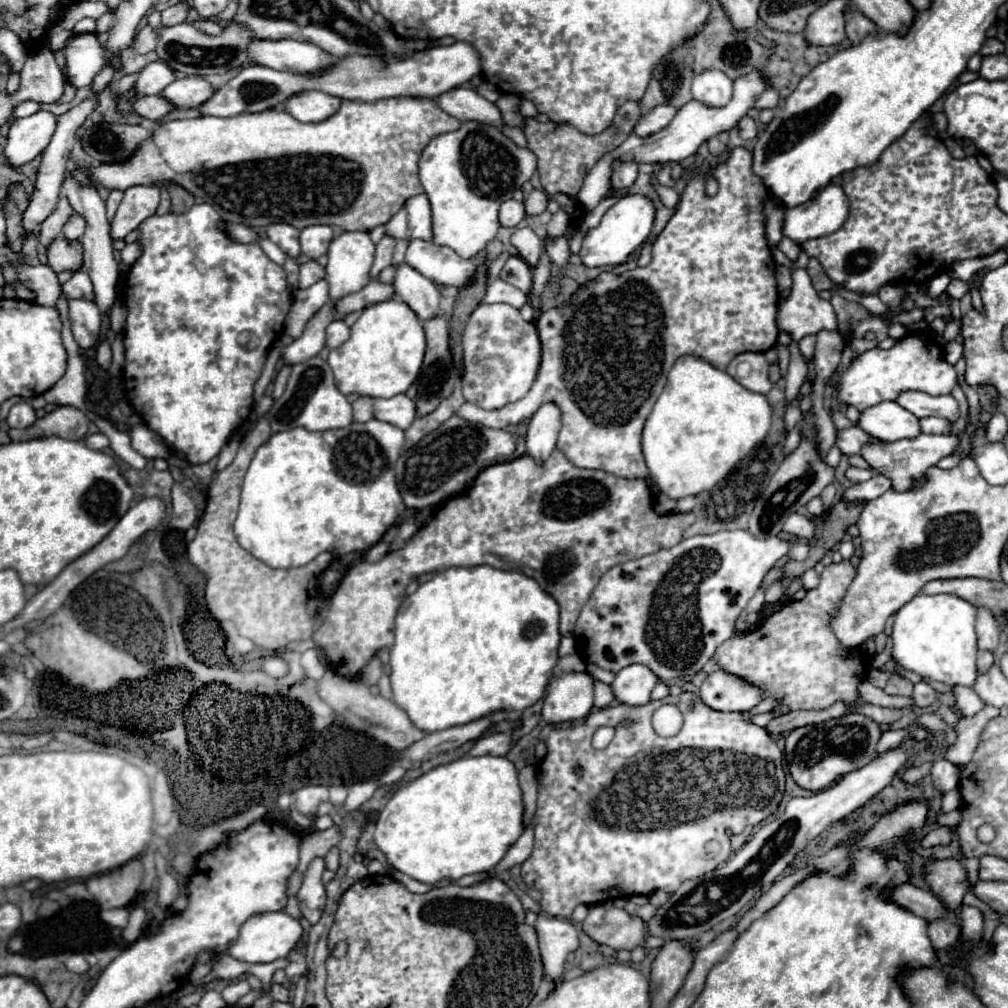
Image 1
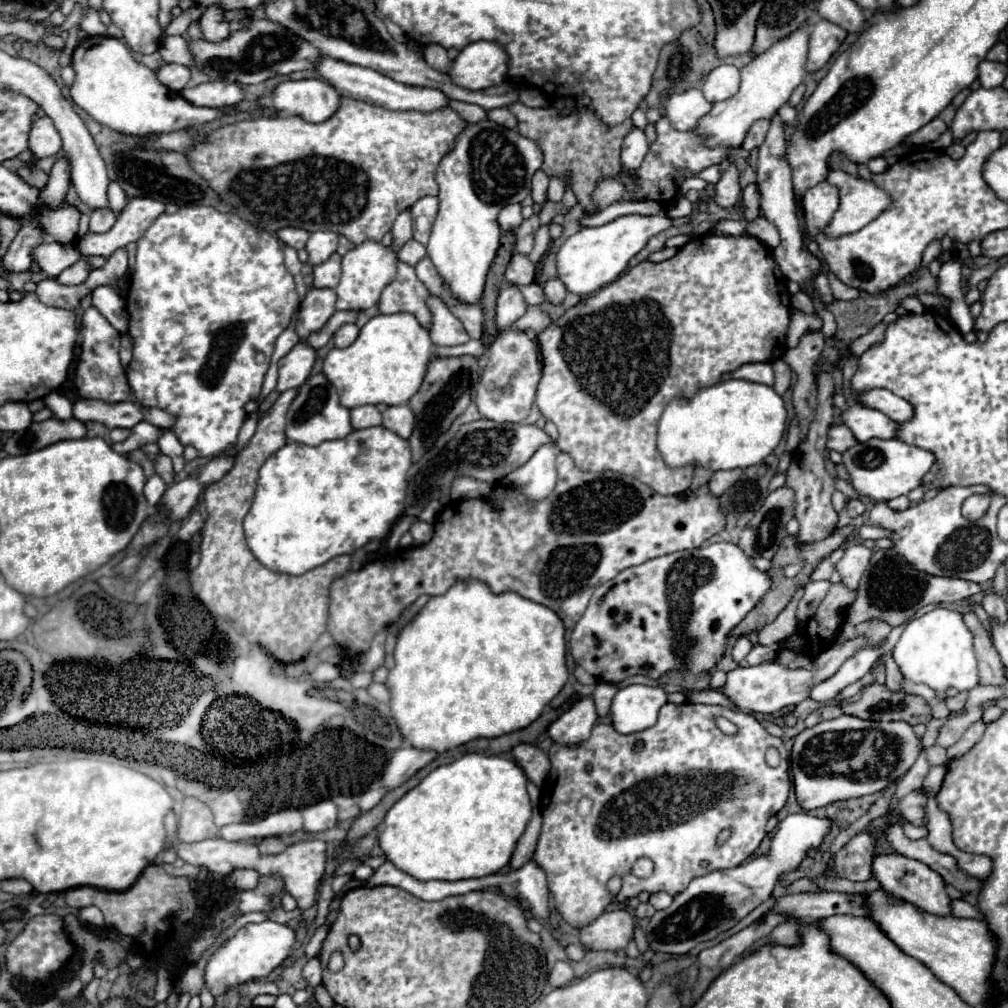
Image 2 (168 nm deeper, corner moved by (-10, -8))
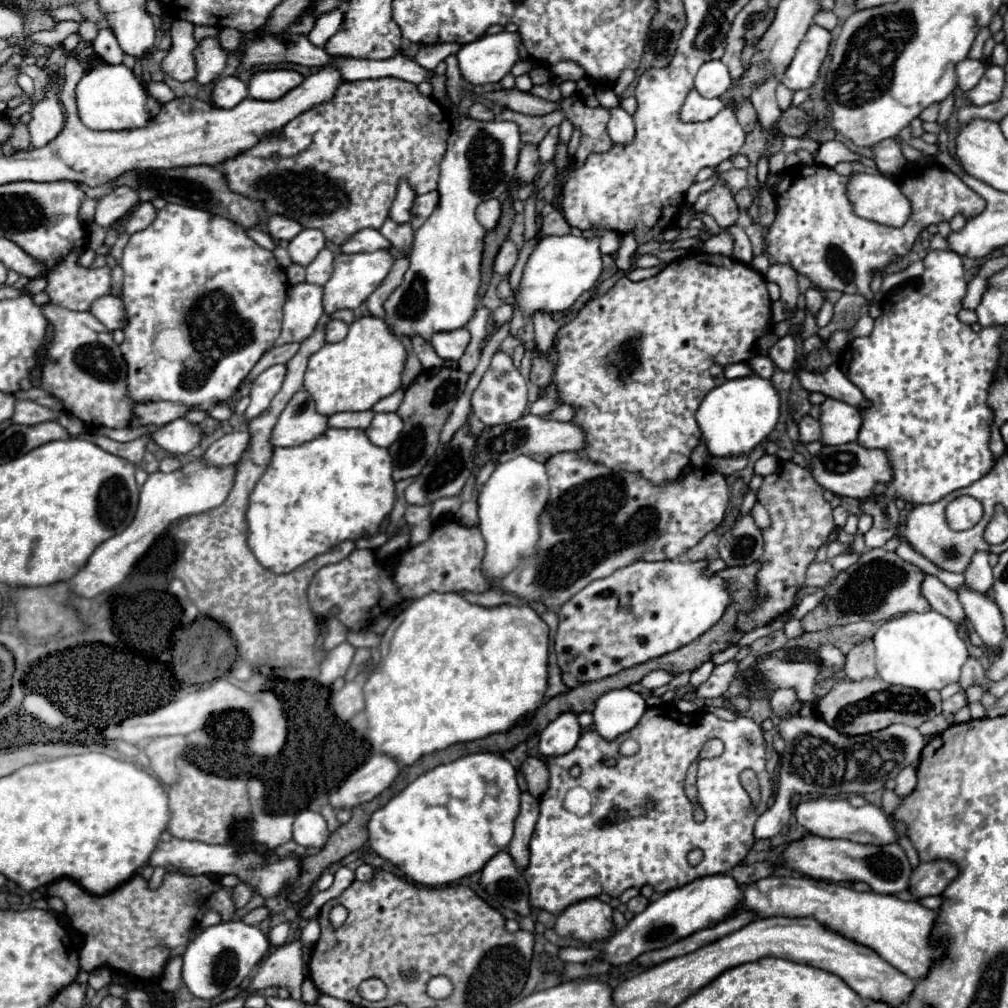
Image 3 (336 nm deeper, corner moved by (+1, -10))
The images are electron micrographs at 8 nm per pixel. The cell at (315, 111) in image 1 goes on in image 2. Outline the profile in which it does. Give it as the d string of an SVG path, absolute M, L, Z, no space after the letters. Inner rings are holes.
M288 80L272 92L272 106L280 114L300 116L306 122L324 122L340 108L340 94L324 80Z

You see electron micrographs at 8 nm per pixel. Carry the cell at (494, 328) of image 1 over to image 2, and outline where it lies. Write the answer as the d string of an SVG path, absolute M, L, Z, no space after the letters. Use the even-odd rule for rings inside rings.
M506 328L494 336L488 350L488 366L482 372L482 378L476 388L478 412L494 422L522 422L534 404L536 388L542 374L540 346L536 340L528 338L526 332Z

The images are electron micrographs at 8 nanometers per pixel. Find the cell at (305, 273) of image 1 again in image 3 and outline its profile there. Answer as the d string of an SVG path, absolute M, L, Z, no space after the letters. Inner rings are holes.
M323 248L317 258L307 266L307 282L323 286L333 272L333 254L329 248Z

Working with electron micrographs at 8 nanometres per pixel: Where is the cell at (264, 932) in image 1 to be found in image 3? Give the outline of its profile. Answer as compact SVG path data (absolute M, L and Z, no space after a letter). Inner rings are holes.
M243 920L203 926L189 942L183 954L183 982L197 998L205 1000L217 998L227 988L239 986L267 952L269 952L269 940L265 938L265 934L257 926L249 926Z

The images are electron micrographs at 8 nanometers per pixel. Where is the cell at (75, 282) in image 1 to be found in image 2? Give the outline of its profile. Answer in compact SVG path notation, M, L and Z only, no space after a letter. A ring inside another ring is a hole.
M98 286L92 292L92 306L104 316L108 318L108 322L120 332L126 334L128 330L128 316L126 316L126 306L124 300L108 286Z

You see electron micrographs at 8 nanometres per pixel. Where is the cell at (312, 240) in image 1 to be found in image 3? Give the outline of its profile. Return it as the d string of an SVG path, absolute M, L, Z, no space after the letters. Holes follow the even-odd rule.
M301 230L287 246L289 256L295 264L307 266L313 262L313 258L319 254L319 250L325 248L325 236L317 230Z

